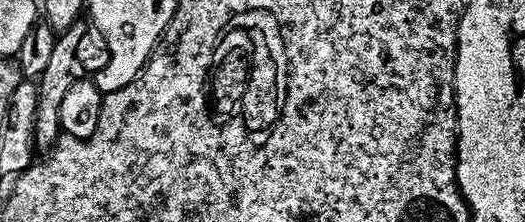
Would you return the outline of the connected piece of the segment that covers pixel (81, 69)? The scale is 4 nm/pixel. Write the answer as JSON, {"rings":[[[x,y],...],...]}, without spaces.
{"rings":[[[82,19],[55,38],[51,58],[44,67],[44,71],[37,78],[37,113],[36,127],[34,128],[35,146],[42,151],[49,150],[51,145],[58,140],[61,132],[59,123],[59,111],[61,100],[64,99],[65,92],[73,83],[83,80],[87,75],[92,75],[104,67],[109,53],[105,46],[95,42],[88,37],[90,32],[89,24]]]}

